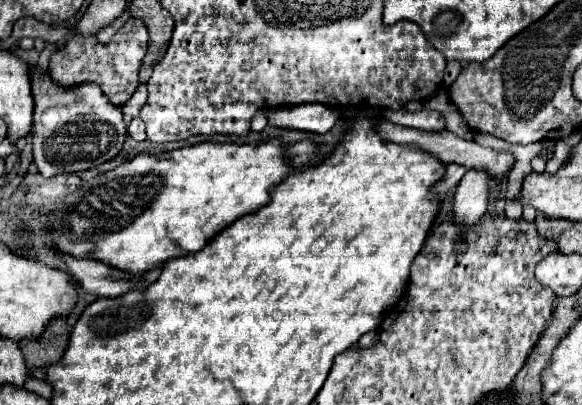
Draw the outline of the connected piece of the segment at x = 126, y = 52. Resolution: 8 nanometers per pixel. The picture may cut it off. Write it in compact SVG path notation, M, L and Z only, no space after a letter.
M130 18L122 30L108 44L100 44L96 38L72 36L60 50L50 56L48 72L60 86L76 86L84 82L94 82L102 88L108 100L116 106L122 106L138 86L138 68L146 54L148 30L142 20Z

